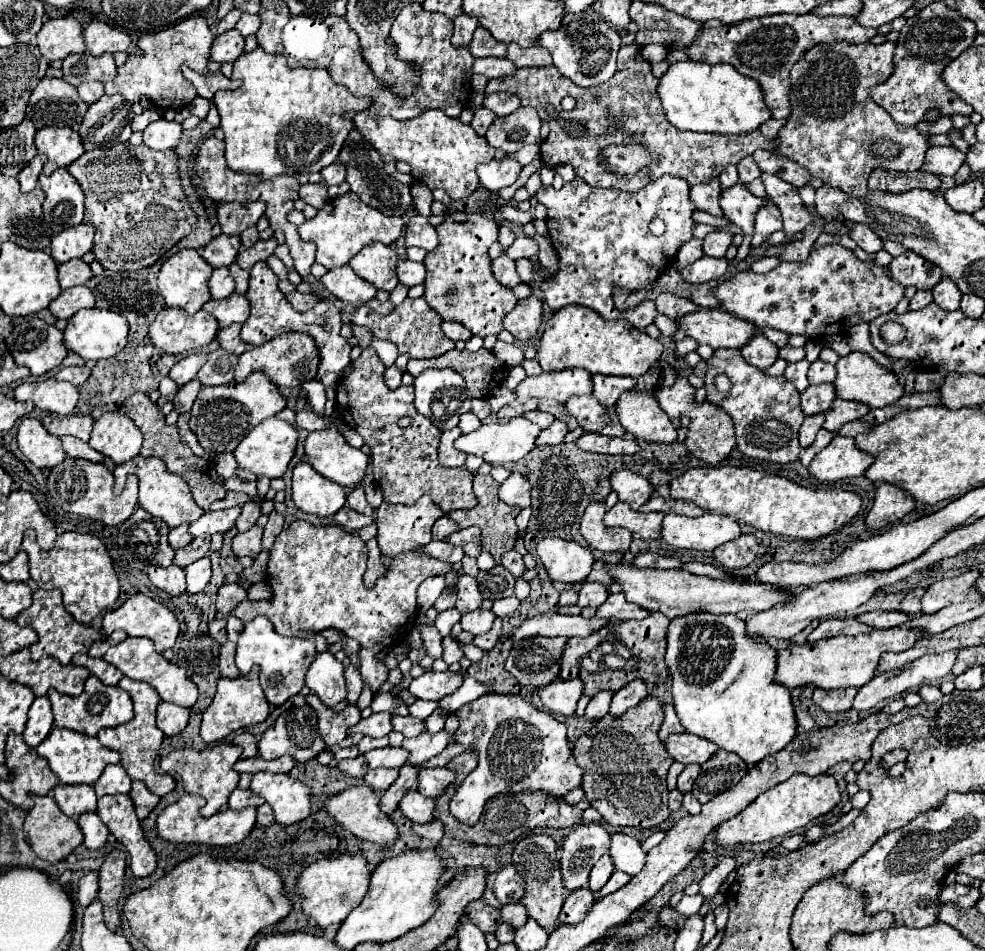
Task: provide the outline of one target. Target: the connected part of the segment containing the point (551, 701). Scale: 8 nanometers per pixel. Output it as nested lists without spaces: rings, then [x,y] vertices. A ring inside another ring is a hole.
[[[554,680],[552,684],[538,690],[538,696],[548,712],[558,716],[572,716],[576,702],[582,696],[580,680]]]

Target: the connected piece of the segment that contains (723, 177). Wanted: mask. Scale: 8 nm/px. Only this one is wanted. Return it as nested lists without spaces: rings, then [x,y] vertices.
[[[728,166],[728,168],[718,176],[718,180],[720,180],[722,190],[730,188],[732,184],[738,184],[738,172],[736,172],[736,166]]]

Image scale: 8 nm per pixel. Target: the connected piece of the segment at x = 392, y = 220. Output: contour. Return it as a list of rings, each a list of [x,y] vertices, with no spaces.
[[[346,192],[340,198],[332,198],[324,208],[318,210],[318,214],[312,220],[306,220],[298,234],[302,240],[310,240],[316,244],[316,262],[320,262],[326,268],[342,266],[346,264],[354,254],[358,254],[366,244],[370,242],[382,242],[392,244],[404,228],[404,222],[400,216],[384,216],[378,210],[372,210],[360,198],[352,192]]]

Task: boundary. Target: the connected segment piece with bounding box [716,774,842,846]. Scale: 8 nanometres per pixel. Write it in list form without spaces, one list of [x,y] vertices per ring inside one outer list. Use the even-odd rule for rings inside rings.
[[[794,774],[786,782],[774,786],[772,790],[760,794],[752,804],[748,804],[740,814],[722,822],[716,832],[716,842],[720,846],[734,846],[734,844],[754,844],[766,842],[788,832],[794,832],[802,826],[808,826],[818,816],[828,814],[834,806],[838,806],[842,794],[838,790],[838,782],[830,774],[808,776],[808,774]]]

